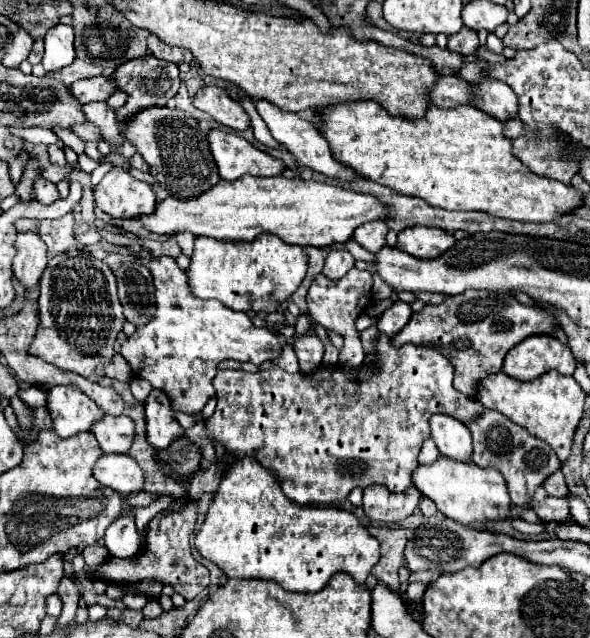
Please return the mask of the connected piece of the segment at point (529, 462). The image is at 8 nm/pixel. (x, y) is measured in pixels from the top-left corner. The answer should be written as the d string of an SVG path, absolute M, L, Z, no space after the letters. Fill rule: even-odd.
M486 409L478 413L476 421L466 423L466 427L472 433L472 445L474 445L472 463L476 463L478 467L498 469L506 479L512 503L518 507L524 507L532 499L534 491L542 485L542 481L560 469L560 461L550 445L546 445L538 437L532 437L524 427L512 423L502 413Z

